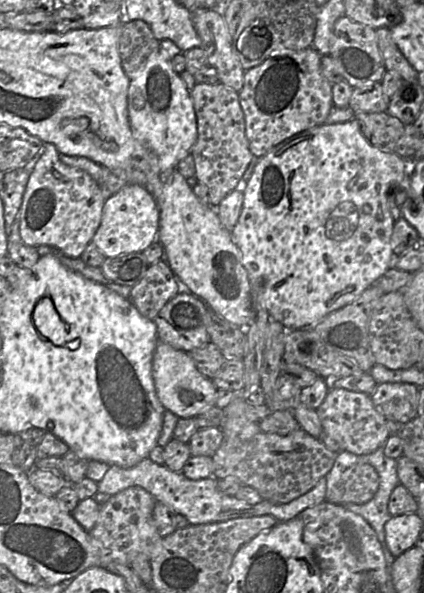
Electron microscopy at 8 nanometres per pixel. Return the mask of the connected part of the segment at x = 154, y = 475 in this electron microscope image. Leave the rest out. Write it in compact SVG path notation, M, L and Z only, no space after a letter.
M145 458L133 467L123 468L112 465L107 470L103 479L98 482L98 492L110 496L132 486L138 486L149 492L157 501L169 509L186 517L190 525L224 522L235 518L249 518L271 515L278 522L286 522L298 516L303 510L316 506L326 500L326 478L321 478L318 483L307 493L286 504L273 504L263 499L255 505L250 505L234 496L219 491L217 479L205 478L190 480L182 472L173 472L165 465L159 465Z

